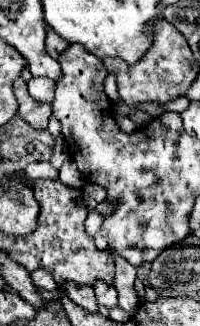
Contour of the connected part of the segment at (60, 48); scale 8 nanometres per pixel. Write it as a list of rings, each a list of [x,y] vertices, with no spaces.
[[[47,30],[47,46],[45,48],[51,58],[59,58],[61,52],[65,52],[65,46],[69,46],[67,40],[57,36],[57,32],[53,32],[53,30]]]

